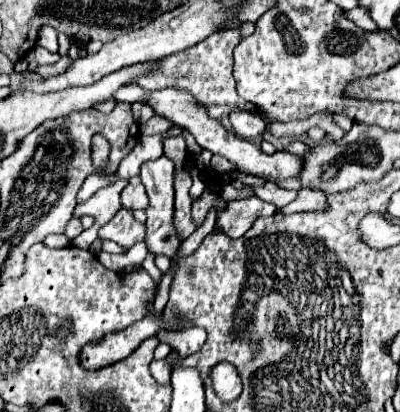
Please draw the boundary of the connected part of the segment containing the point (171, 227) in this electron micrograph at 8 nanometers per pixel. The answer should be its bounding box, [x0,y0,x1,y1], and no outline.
[141,155,179,257]

